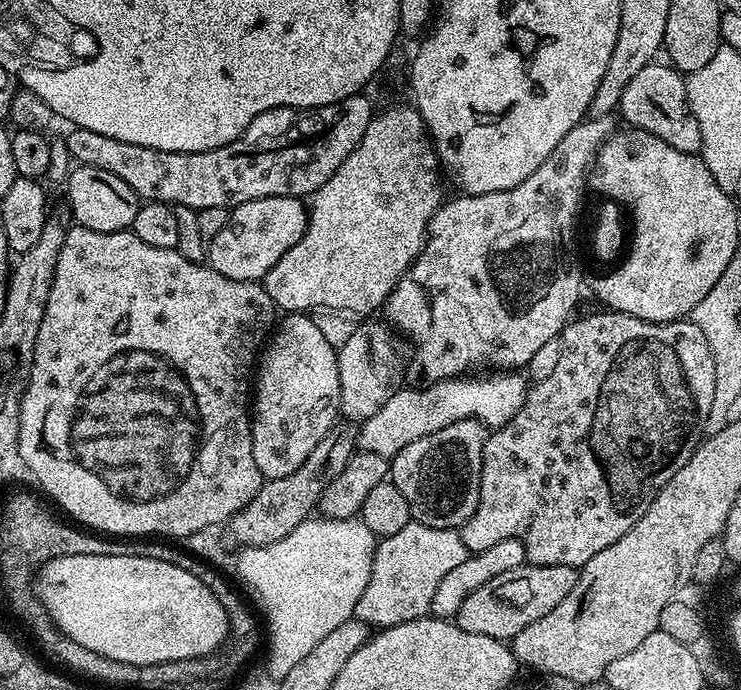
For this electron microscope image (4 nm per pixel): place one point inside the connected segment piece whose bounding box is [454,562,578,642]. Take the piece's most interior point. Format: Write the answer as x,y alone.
501,608

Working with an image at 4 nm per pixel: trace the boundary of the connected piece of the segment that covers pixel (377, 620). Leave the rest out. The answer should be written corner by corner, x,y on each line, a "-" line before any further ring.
415,522
402,526
398,534
385,536
377,543
370,582
366,582
362,598
358,598
355,619
378,630
421,620
431,613
434,594
442,578
446,578
454,566
466,562
469,555
455,528
435,528

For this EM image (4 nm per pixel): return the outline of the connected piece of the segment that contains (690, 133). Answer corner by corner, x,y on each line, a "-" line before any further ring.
653,62
642,66
626,90
622,90
622,98
618,109
619,115
624,115
624,124
633,128
641,128
662,142
670,142
676,150
699,153
702,134
698,130
698,118
690,110
690,102
684,85
685,77
672,67
671,63

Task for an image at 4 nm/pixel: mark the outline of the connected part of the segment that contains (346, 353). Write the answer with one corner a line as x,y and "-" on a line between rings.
371,320
357,323
350,338
338,345
339,415
348,422
363,422
378,414
378,410
382,410
382,406
386,406
386,402
390,402
390,398
406,384
406,360
396,349
397,337
393,329
387,323

